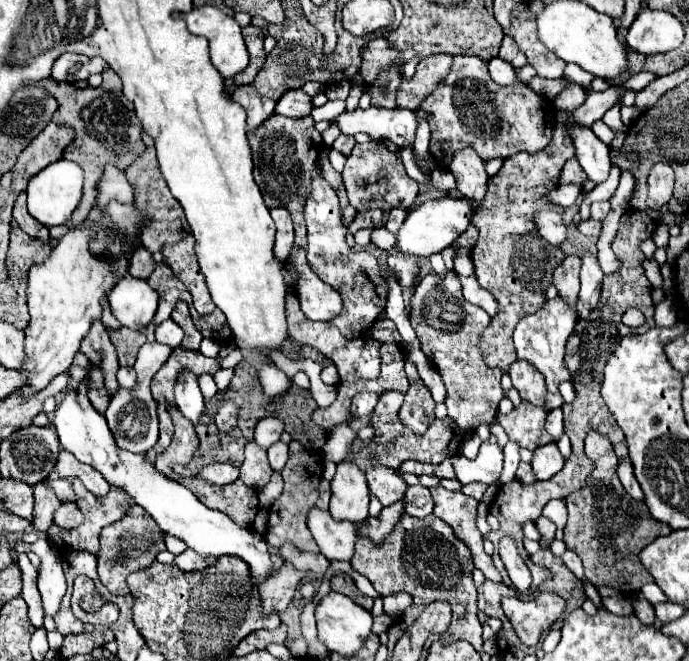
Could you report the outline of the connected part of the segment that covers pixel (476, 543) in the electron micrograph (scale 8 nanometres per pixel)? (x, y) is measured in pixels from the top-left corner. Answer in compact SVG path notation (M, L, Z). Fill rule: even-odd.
M441 486L431 488L431 496L435 500L433 514L443 518L453 528L457 538L469 546L475 568L481 570L485 574L485 578L501 582L499 570L495 568L491 556L487 556L483 550L483 534L475 526L479 502L475 498L465 496L461 490L451 492Z

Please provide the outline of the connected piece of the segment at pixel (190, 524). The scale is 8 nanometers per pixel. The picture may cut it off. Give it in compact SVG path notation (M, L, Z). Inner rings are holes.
M81 384L77 390L69 392L65 400L55 410L53 426L59 434L59 442L65 450L69 450L79 462L93 466L99 470L109 484L123 486L135 498L135 502L149 512L149 516L159 524L161 530L181 538L191 550L205 554L205 556L239 556L249 564L251 576L257 580L257 584L267 582L273 576L273 560L267 548L267 542L261 534L241 528L235 524L229 516L225 516L219 510L211 510L205 504L201 504L189 488L185 488L179 482L173 482L159 474L153 464L145 462L143 454L131 454L123 448L119 448L111 436L111 430L105 422L105 416L95 412L91 402L87 400L87 390Z

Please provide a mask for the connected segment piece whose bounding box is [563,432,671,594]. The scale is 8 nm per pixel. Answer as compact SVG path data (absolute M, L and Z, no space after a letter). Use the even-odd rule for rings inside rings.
M597 432L587 434L585 454L595 462L595 472L587 478L587 488L567 498L569 520L565 526L563 542L569 550L575 550L583 560L585 576L595 584L607 584L623 594L637 592L643 584L653 582L653 576L643 568L639 552L659 536L667 536L671 528L657 522L643 502L631 500L623 490L617 476L617 456L607 438Z

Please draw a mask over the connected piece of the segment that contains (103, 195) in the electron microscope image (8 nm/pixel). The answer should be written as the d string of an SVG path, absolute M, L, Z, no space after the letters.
M107 164L103 170L103 178L99 182L95 206L105 208L111 200L133 206L135 204L135 190L133 190L133 184L127 180L125 170L115 168L113 164Z

